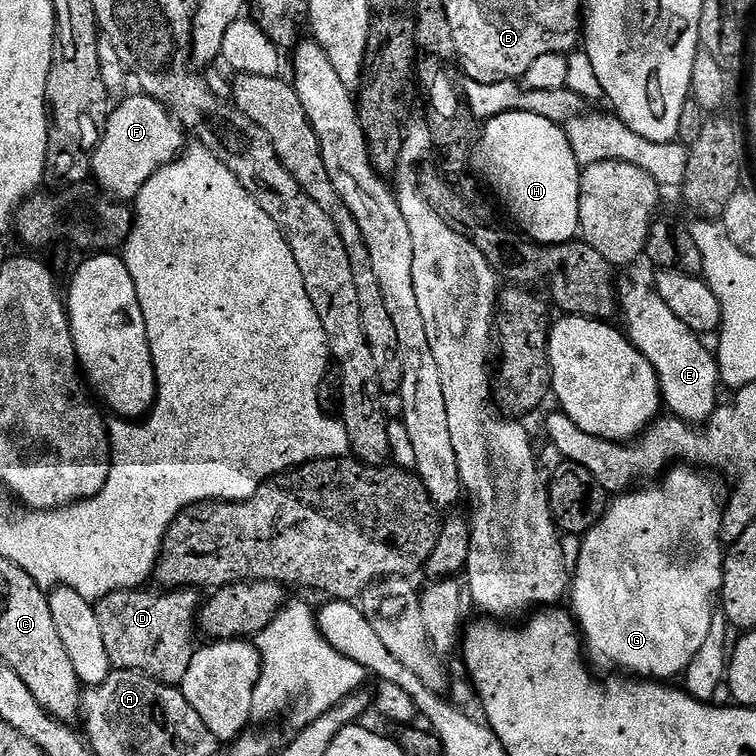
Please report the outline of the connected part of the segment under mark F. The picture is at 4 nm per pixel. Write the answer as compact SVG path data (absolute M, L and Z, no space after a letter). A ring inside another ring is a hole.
M125 95L120 105L108 114L108 125L92 155L92 176L100 183L101 193L120 202L132 199L148 184L159 168L167 169L185 151L186 133L172 113L153 96Z

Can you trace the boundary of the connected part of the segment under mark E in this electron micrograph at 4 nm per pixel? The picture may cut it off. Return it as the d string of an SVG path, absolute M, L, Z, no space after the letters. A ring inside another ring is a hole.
M638 282L623 283L618 294L622 316L624 312L625 333L654 366L665 407L685 423L693 426L707 423L720 402L720 369L713 351L707 349L701 341L703 339L666 306L653 287Z

